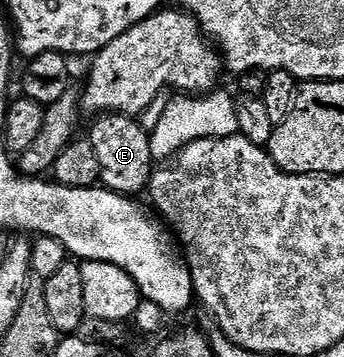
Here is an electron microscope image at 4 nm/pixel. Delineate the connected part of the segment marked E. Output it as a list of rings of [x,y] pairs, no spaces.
[[[104,113],[94,118],[95,123],[89,134],[93,150],[97,151],[101,165],[101,185],[113,193],[139,195],[151,183],[151,175],[157,168],[157,162],[150,150],[151,134],[143,129],[139,119],[126,117],[124,113]]]

